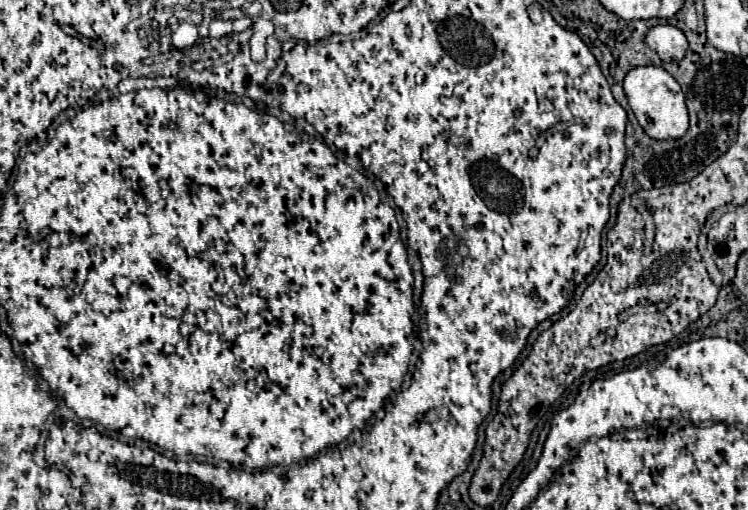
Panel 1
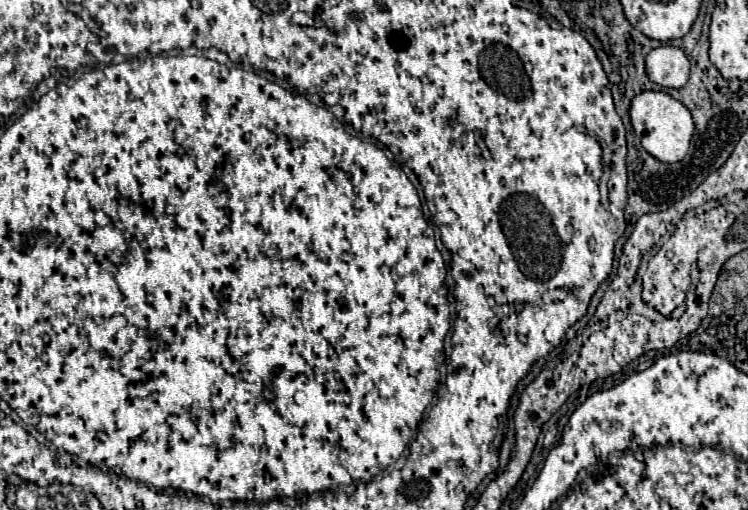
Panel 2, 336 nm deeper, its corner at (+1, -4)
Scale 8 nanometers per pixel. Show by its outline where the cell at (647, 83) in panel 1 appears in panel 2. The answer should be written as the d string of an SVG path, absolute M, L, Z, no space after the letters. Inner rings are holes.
M644 90L644 92L636 94L630 104L630 120L632 120L634 132L640 138L644 150L650 152L656 160L674 164L686 156L690 138L694 132L692 114L682 102L678 102L670 94L654 92L654 90Z

